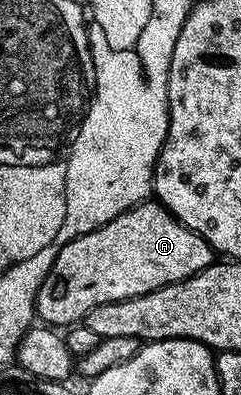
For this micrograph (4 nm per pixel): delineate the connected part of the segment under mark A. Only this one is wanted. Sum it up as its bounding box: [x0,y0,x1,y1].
[35,199,215,327]

